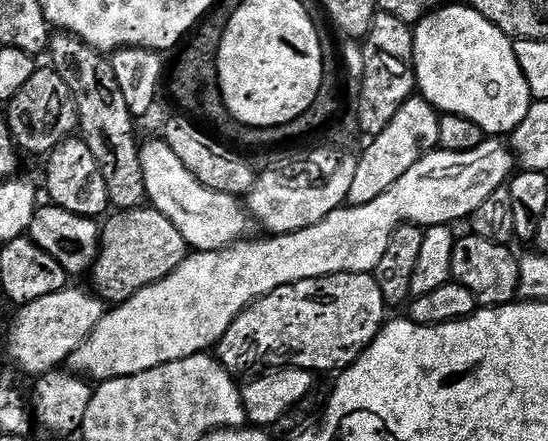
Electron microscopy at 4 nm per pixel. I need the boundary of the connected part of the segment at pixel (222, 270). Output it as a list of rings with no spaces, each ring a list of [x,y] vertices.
[[[487,138],[476,150],[468,150],[467,152],[443,152],[435,150],[426,153],[420,158],[420,162],[416,162],[416,166],[412,166],[412,170],[408,170],[408,174],[404,174],[404,178],[400,178],[400,182],[396,182],[384,194],[380,194],[380,198],[376,198],[376,202],[368,202],[368,206],[360,206],[352,208],[343,206],[337,208],[332,214],[328,214],[328,218],[324,218],[320,222],[316,222],[316,226],[308,226],[299,232],[293,232],[287,236],[270,236],[266,238],[263,244],[250,244],[251,242],[240,242],[232,248],[225,249],[221,252],[194,252],[187,255],[186,260],[178,267],[168,278],[164,278],[160,282],[152,286],[146,286],[144,290],[140,290],[132,298],[128,298],[122,304],[111,307],[106,315],[102,317],[96,330],[91,336],[86,339],[72,353],[68,361],[69,371],[77,372],[79,376],[91,381],[101,382],[111,380],[112,378],[128,378],[132,374],[144,374],[144,370],[152,370],[156,366],[164,366],[168,362],[176,362],[180,358],[192,358],[193,356],[201,356],[209,353],[211,349],[217,346],[224,338],[224,334],[232,322],[236,319],[246,307],[254,304],[262,296],[266,296],[272,290],[276,290],[280,286],[288,286],[295,284],[301,280],[308,278],[324,278],[332,274],[340,274],[341,272],[369,272],[373,273],[374,267],[380,262],[380,258],[384,258],[384,250],[388,250],[388,238],[392,238],[392,234],[402,224],[417,224],[423,229],[434,228],[437,224],[445,224],[447,226],[457,225],[457,220],[465,221],[476,210],[476,206],[481,206],[484,198],[488,198],[488,194],[496,194],[496,190],[500,190],[506,183],[515,175],[516,172],[516,156],[509,147],[506,148],[501,139]]]

